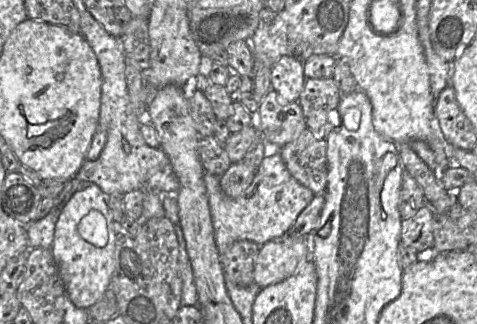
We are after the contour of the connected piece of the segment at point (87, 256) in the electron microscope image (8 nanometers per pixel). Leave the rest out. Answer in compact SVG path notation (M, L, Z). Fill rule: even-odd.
M85 184L71 196L55 225L51 252L66 295L78 308L94 305L109 288L114 272L116 222L109 211L107 196L96 184Z

